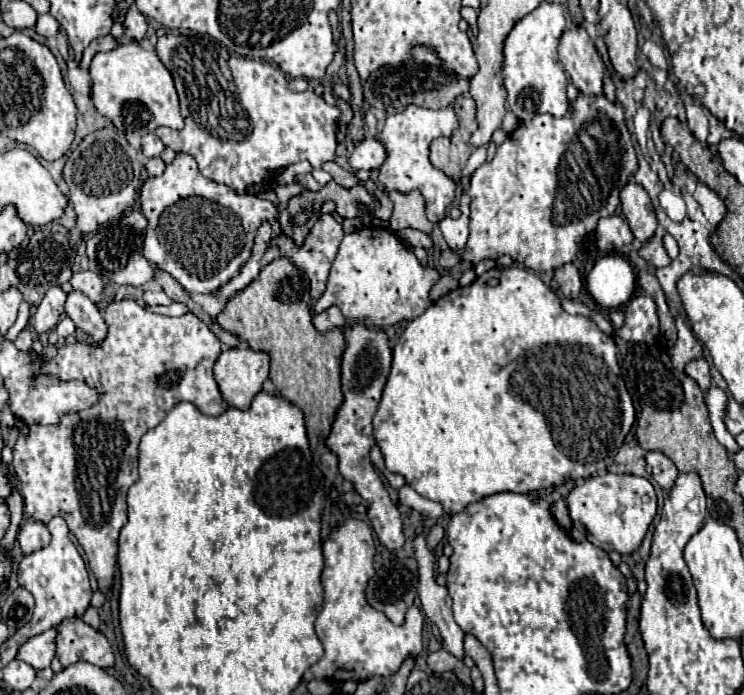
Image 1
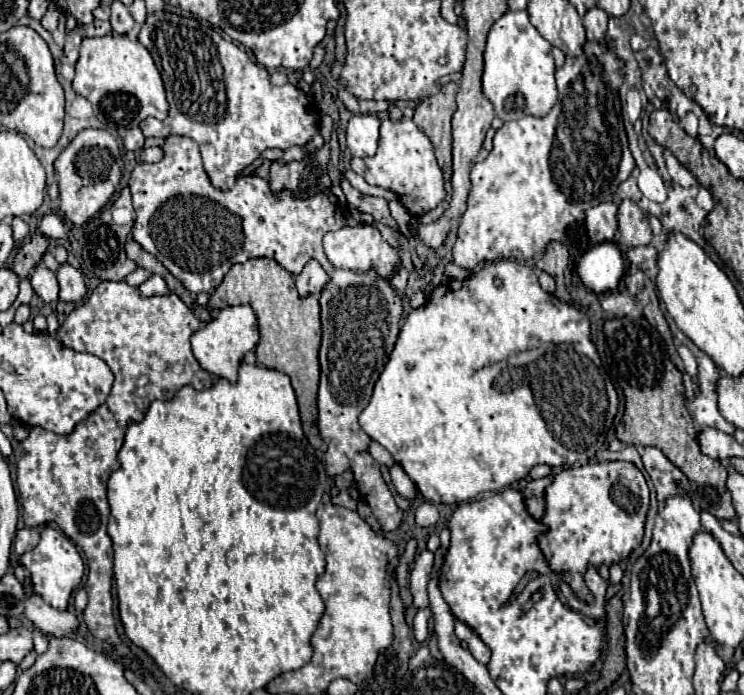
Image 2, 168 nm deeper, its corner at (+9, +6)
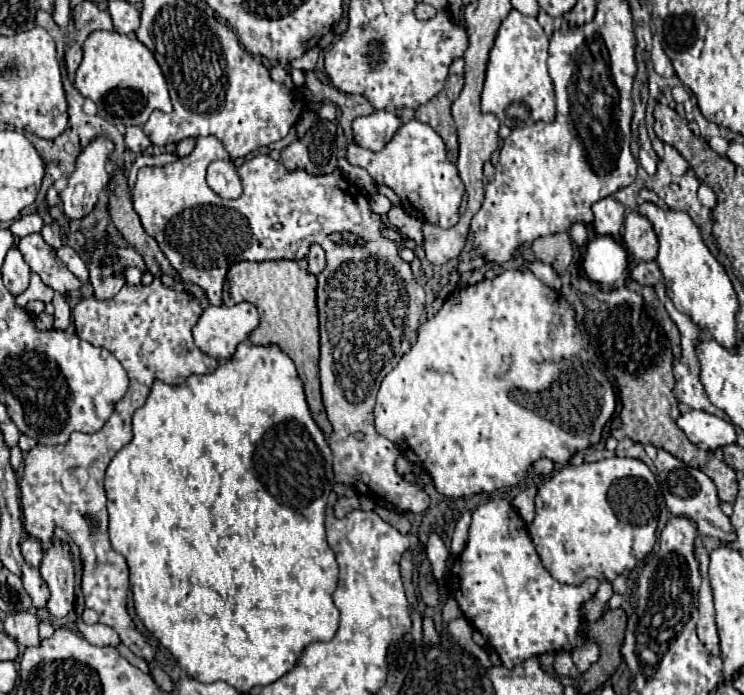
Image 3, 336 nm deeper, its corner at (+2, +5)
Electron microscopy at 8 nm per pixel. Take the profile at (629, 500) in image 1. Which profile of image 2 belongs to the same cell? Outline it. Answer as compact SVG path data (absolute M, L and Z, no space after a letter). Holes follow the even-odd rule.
M600 462L580 468L564 468L546 488L546 514L542 522L546 524L548 534L540 538L540 548L550 568L562 572L564 580L568 580L574 594L580 600L588 602L590 596L582 582L584 568L600 564L610 566L614 562L628 558L628 554L642 542L646 512L648 512L648 484L642 472L632 462Z

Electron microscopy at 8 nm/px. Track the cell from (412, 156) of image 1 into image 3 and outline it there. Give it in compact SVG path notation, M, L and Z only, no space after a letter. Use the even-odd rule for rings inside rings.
M411 119L395 133L395 137L381 151L375 153L351 145L347 149L347 159L351 165L367 169L367 173L377 183L391 187L399 195L401 207L411 217L439 225L443 229L449 229L459 221L459 207L465 193L463 181L457 173L457 167L447 159L443 139L429 125Z

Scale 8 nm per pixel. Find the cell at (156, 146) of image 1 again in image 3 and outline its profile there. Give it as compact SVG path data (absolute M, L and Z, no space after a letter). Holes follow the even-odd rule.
M127 127L127 131L125 131L125 145L133 153L139 155L139 153L143 153L151 145L151 141L147 139L147 135L143 133L141 127Z

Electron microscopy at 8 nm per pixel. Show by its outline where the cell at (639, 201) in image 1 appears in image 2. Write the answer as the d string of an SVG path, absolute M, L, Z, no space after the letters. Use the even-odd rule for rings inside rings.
M624 198L618 208L618 224L622 242L628 246L646 246L652 240L652 228L648 224L648 214L638 208L630 198Z

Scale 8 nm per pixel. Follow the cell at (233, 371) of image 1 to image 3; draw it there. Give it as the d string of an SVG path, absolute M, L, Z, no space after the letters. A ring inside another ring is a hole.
M237 303L233 307L209 305L193 327L193 339L203 353L215 359L227 359L257 323L259 313L251 303Z

